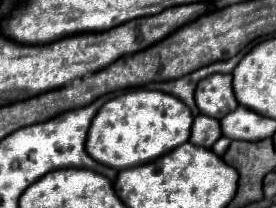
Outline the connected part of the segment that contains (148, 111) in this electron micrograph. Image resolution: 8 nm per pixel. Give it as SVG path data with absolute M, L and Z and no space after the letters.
M130 90L108 100L94 116L88 138L86 152L100 164L114 170L124 170L152 162L176 146L188 142L192 126L192 114L182 100L160 90Z

